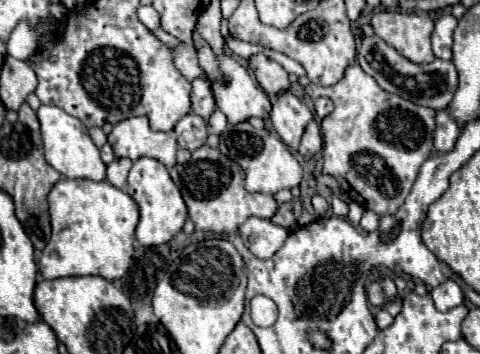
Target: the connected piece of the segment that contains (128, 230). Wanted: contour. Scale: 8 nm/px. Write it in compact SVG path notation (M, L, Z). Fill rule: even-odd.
M63 178L49 192L49 214L53 236L39 260L39 270L45 280L89 274L117 280L127 274L133 256L135 226L139 222L139 208L129 194L105 180Z

